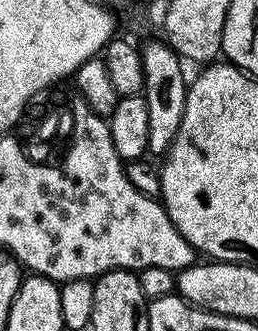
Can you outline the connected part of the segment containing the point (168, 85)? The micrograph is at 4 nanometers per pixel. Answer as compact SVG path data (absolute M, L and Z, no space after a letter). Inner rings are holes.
M167 42L148 43L139 48L142 69L144 70L144 90L142 97L146 101L146 109L150 113L149 152L154 156L167 156L168 150L178 137L178 129L182 129L182 117L186 113L186 101L190 86L189 76L184 76L185 64Z

